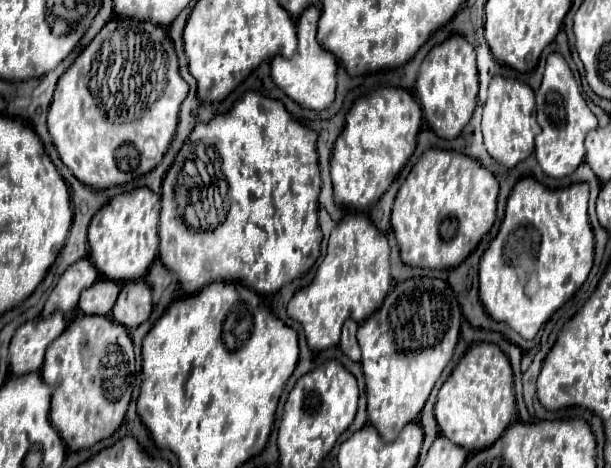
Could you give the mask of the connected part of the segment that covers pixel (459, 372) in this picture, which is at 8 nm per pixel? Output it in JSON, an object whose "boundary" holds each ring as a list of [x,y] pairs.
{"boundary":[[[478,342],[458,362],[450,378],[442,384],[436,400],[436,422],[440,432],[468,452],[484,450],[500,438],[516,412],[512,388],[512,366],[508,356],[490,342]]]}

